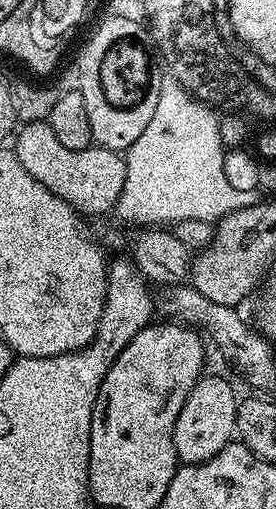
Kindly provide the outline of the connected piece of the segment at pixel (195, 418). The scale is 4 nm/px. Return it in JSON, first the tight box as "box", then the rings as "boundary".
{"box":[175,376,238,465],"boundary":[[[202,376],[201,380],[195,383],[191,395],[187,395],[187,403],[183,403],[183,411],[179,411],[179,419],[175,419],[175,451],[177,460],[181,465],[198,465],[223,451],[234,440],[237,432],[237,402],[238,394],[233,394],[233,389],[221,377]]]}

